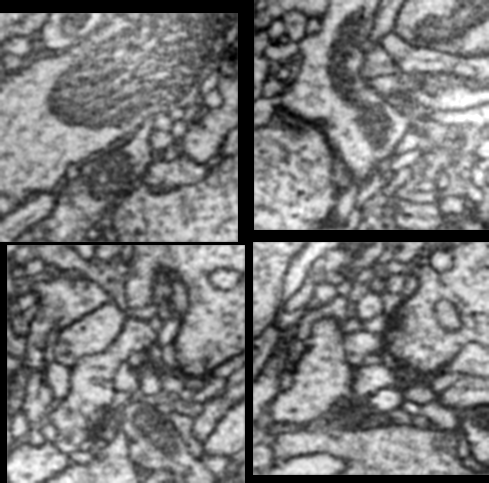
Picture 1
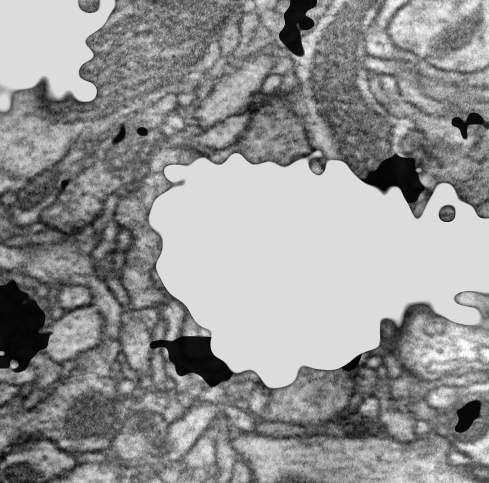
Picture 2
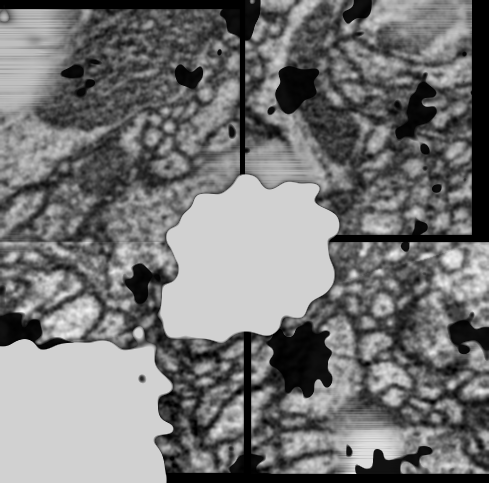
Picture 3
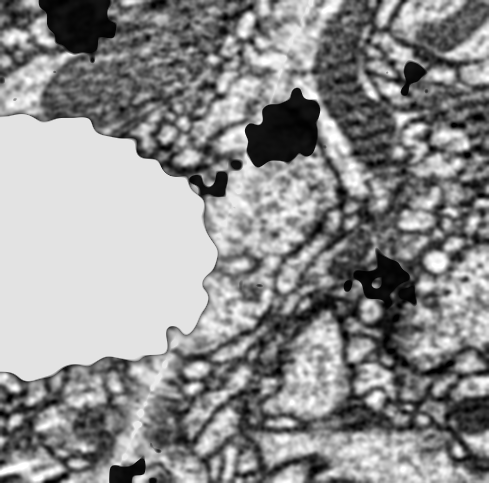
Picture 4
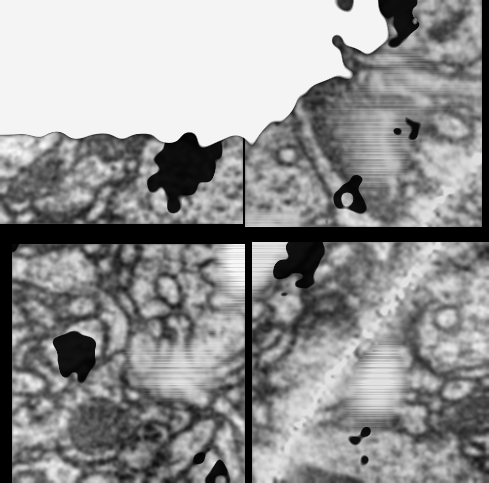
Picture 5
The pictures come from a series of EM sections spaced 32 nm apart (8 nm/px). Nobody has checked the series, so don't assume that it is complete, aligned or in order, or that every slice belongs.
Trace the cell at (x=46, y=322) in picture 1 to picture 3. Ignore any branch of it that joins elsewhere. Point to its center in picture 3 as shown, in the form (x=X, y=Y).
(x=48, y=289)

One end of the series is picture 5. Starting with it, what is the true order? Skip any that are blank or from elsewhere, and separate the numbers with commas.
5, 2, 4, 3, 1

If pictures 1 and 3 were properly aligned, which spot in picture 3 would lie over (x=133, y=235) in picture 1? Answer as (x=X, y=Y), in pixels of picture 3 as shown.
(x=123, y=234)

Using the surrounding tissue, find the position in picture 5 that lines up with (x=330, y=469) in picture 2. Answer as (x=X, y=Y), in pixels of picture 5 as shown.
(x=342, y=461)

